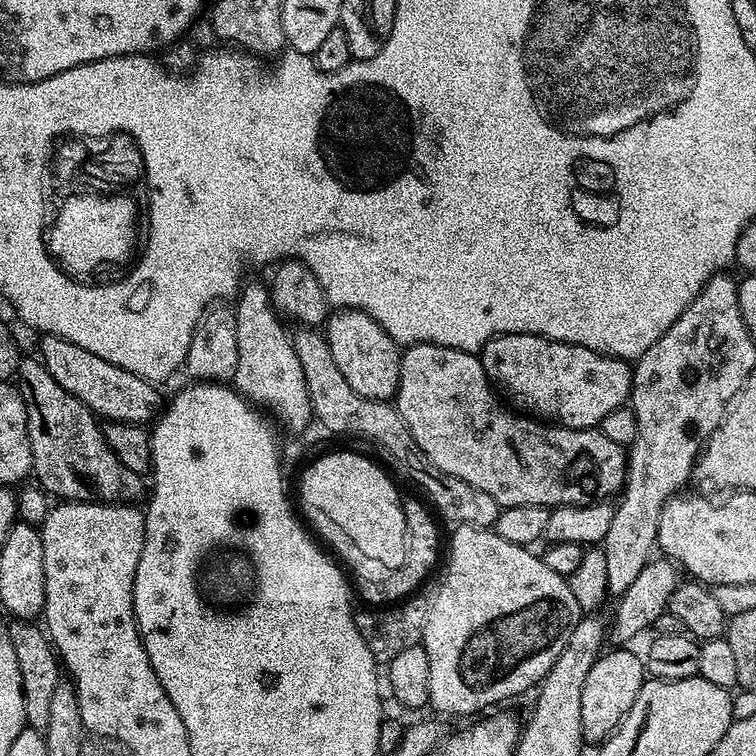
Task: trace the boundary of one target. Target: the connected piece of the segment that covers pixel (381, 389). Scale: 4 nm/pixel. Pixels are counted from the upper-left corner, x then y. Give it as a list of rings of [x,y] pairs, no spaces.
[[[357,308],[333,311],[326,321],[323,334],[328,340],[330,355],[338,365],[338,371],[345,376],[346,382],[350,382],[351,388],[358,390],[358,394],[362,394],[362,398],[391,401],[395,397],[400,377],[402,348],[394,342],[394,338],[390,338],[390,334],[386,334],[386,330],[382,330],[382,326],[378,326],[378,322],[374,322],[374,318],[370,318],[370,314],[360,312]]]

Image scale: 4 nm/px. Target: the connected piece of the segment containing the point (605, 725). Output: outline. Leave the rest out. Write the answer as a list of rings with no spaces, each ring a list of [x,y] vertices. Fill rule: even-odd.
[[[624,646],[617,647],[616,652],[605,651],[590,666],[590,674],[586,674],[586,686],[582,686],[582,734],[585,741],[603,742],[615,732],[616,727],[624,720],[624,715],[634,706],[634,698],[638,698],[638,690],[642,690],[646,679],[646,664],[643,659],[640,660],[629,649]]]

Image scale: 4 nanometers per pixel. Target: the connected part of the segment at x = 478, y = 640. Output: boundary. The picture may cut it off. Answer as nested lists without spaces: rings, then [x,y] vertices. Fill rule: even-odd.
[[[462,524],[455,531],[452,541],[449,544],[447,541],[446,544],[448,565],[444,568],[444,577],[441,578],[440,585],[436,588],[436,593],[433,594],[432,598],[430,597],[422,643],[426,650],[426,658],[430,658],[429,705],[433,709],[436,707],[438,711],[445,712],[448,716],[468,716],[471,712],[481,711],[480,713],[483,713],[493,706],[503,705],[500,704],[503,700],[508,700],[511,696],[516,696],[519,692],[526,691],[527,688],[535,689],[540,681],[544,679],[544,675],[550,670],[550,666],[554,666],[558,654],[562,654],[566,641],[570,639],[570,630],[574,630],[574,626],[580,620],[582,609],[578,606],[578,598],[574,598],[567,579],[554,574],[554,570],[550,570],[550,566],[546,566],[543,558],[537,553],[536,556],[532,553],[533,549],[531,547],[515,544],[514,542],[506,542],[506,538],[499,536],[492,528],[475,528],[469,524]]]

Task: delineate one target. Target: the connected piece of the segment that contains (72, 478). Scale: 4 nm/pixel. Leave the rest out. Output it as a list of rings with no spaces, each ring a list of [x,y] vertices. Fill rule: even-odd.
[[[21,359],[18,369],[18,391],[24,398],[26,414],[28,415],[28,437],[30,438],[30,454],[32,455],[31,475],[35,483],[44,489],[51,497],[60,500],[90,500],[98,499],[104,502],[136,502],[139,496],[146,492],[146,480],[143,475],[128,470],[118,460],[114,450],[104,437],[101,421],[96,413],[91,412],[74,394],[62,390],[54,378],[44,369],[39,359]]]

